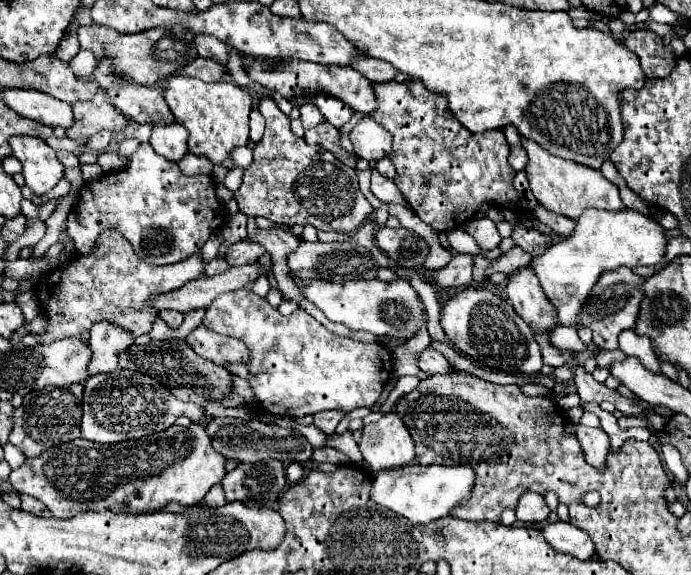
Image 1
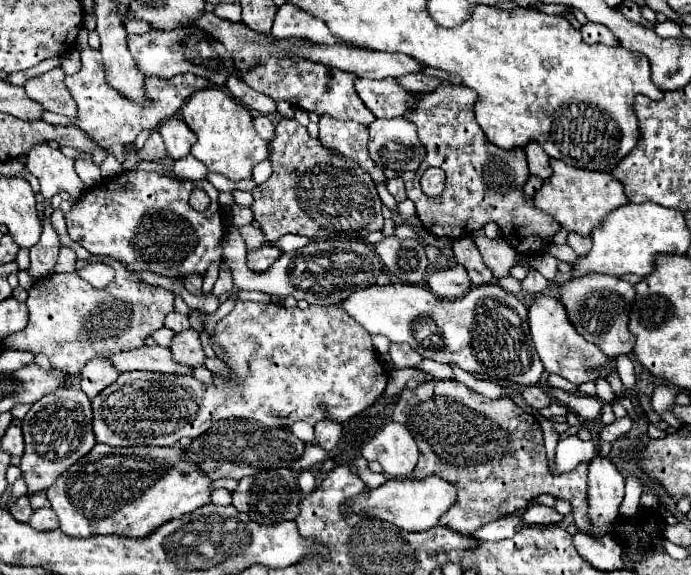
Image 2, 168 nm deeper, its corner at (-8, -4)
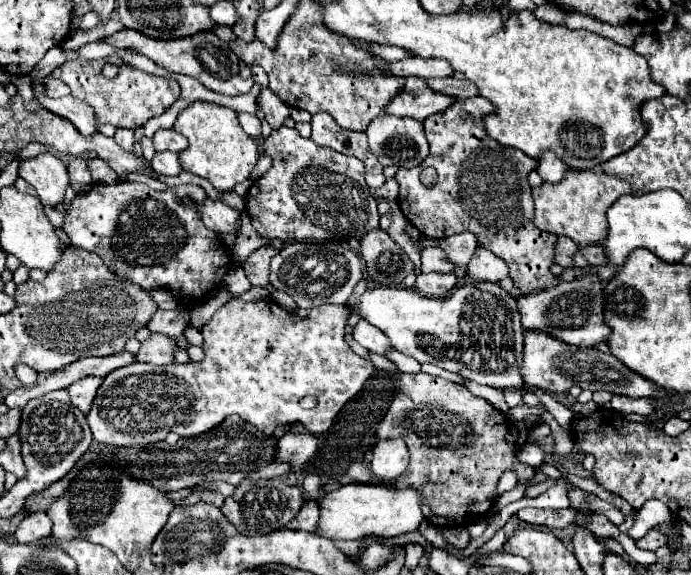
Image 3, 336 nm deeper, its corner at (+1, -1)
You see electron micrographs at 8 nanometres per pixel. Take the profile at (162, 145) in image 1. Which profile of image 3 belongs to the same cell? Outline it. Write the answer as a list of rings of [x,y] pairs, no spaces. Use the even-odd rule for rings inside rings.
[[[158,129],[152,137],[154,141],[154,149],[156,151],[174,151],[180,153],[188,147],[188,139],[184,135],[180,135],[174,129]]]

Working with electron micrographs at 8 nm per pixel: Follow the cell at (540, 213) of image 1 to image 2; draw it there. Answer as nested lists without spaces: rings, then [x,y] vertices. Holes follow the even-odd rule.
[[[571,232],[569,234],[569,242],[567,242],[579,256],[583,256],[583,254],[589,254],[589,250],[591,250],[591,238],[587,236],[587,238],[583,238],[583,236],[579,236],[579,234],[575,234],[575,232]]]

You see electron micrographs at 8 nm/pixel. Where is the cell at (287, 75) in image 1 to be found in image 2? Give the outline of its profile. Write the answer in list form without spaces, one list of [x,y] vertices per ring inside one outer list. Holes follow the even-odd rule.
[[[357,78],[355,88],[377,118],[397,118],[403,116],[407,110],[415,110],[415,94],[403,90],[397,78],[385,80]]]

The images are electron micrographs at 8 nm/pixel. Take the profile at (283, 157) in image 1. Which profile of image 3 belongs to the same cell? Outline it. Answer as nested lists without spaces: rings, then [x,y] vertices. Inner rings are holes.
[[[280,127],[264,139],[264,153],[272,157],[272,167],[254,181],[244,197],[246,213],[260,237],[282,239],[284,243],[294,243],[294,239],[350,241],[378,227],[376,199],[366,187],[360,159],[320,147],[288,127]]]

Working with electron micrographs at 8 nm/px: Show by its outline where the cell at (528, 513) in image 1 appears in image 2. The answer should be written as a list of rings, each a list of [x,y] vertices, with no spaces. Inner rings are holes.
[[[529,506],[529,510],[523,516],[525,524],[559,524],[565,516],[561,516],[555,508],[547,508],[547,506]]]

